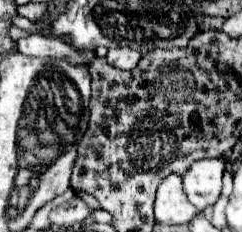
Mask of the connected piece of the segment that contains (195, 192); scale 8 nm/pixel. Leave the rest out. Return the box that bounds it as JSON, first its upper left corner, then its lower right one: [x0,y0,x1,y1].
[183,159,225,211]

